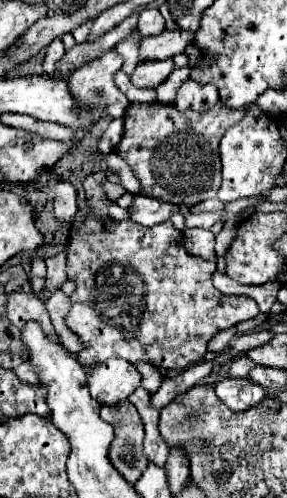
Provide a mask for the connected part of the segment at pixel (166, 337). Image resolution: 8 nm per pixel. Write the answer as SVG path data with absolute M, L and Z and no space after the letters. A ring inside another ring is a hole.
M104 171L86 177L84 191L88 209L84 213L82 225L72 233L66 253L66 275L70 281L76 283L76 291L70 295L72 305L66 315L66 325L86 343L86 349L82 349L76 357L80 363L120 357L130 363L152 363L160 369L192 367L204 359L206 345L218 331L230 329L246 319L256 319L260 309L250 297L222 295L218 289L214 289L212 273L217 268L217 258L206 261L188 255L184 249L184 235L172 225L172 221L158 223L154 227L142 227L134 221L115 221L110 218L106 213L111 202L106 198L106 191L102 187L104 181ZM82 237L86 237L90 243L88 277L78 277L78 243ZM114 265L130 269L132 273L114 273Z

